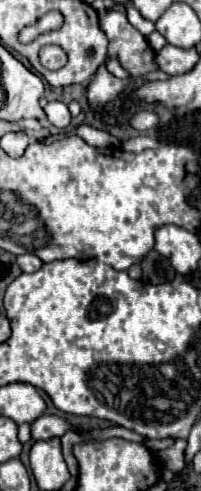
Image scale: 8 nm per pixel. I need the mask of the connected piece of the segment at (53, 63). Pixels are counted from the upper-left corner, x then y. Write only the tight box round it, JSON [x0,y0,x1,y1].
[41,45,67,69]

